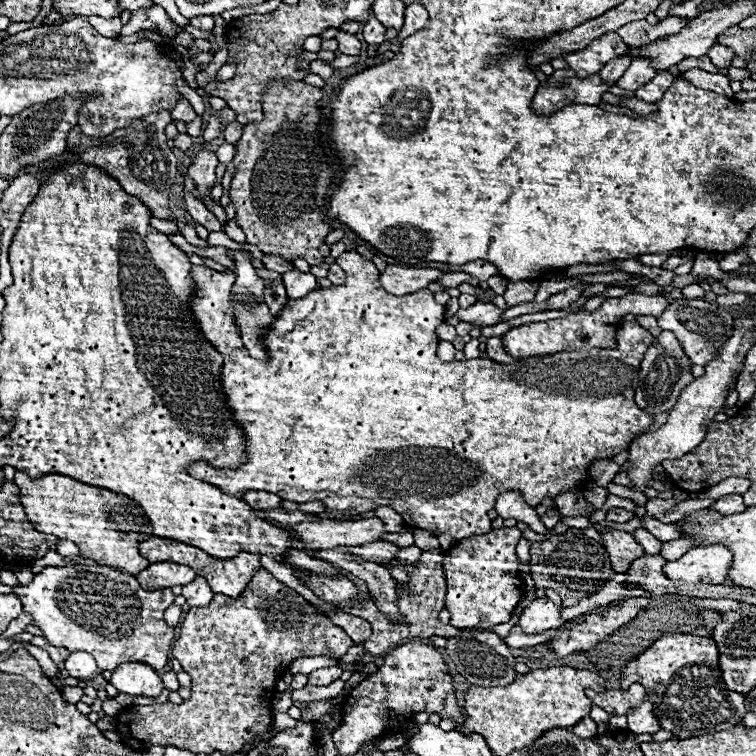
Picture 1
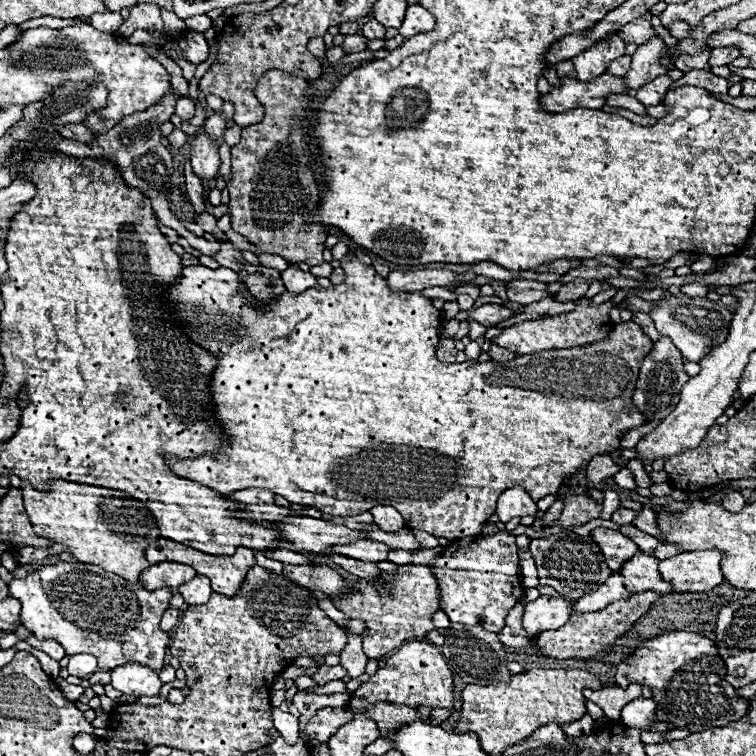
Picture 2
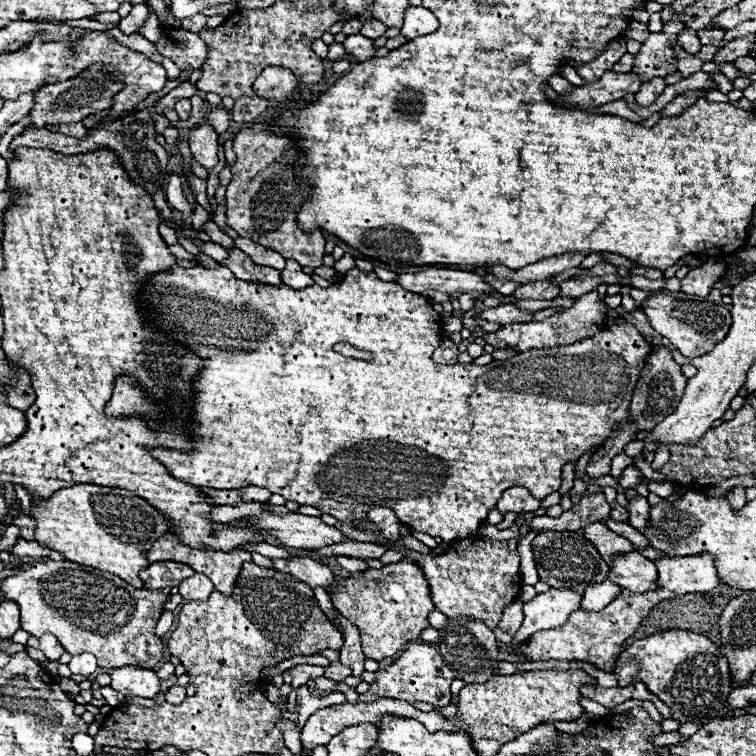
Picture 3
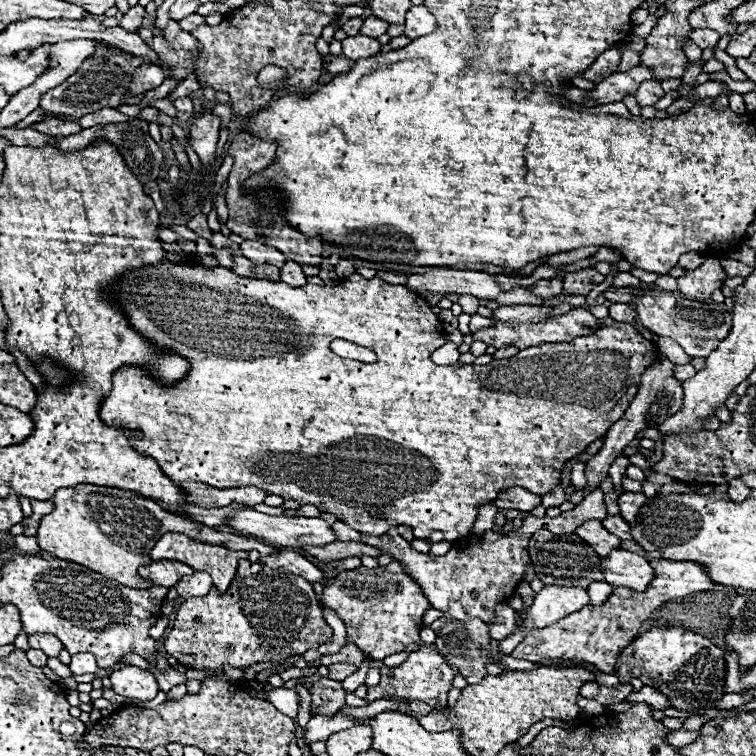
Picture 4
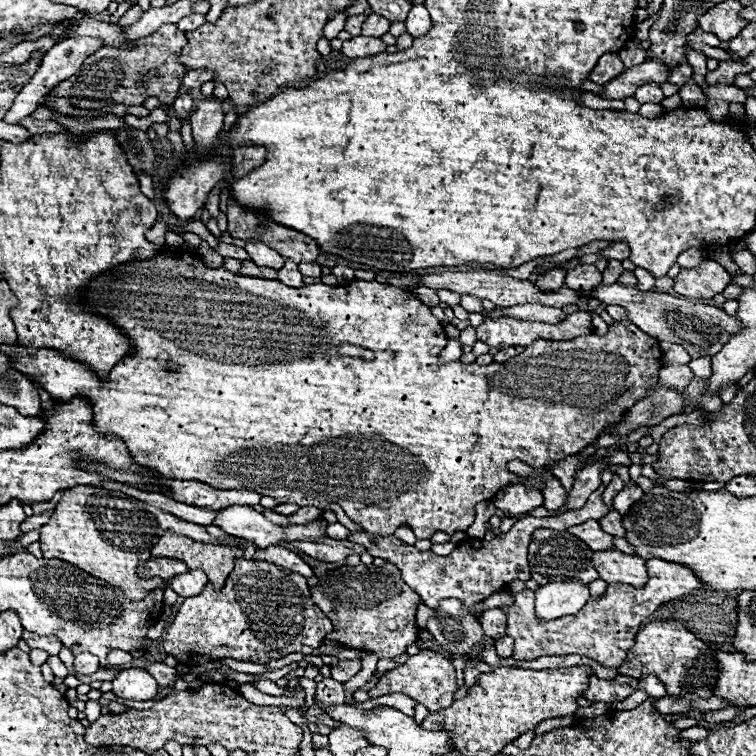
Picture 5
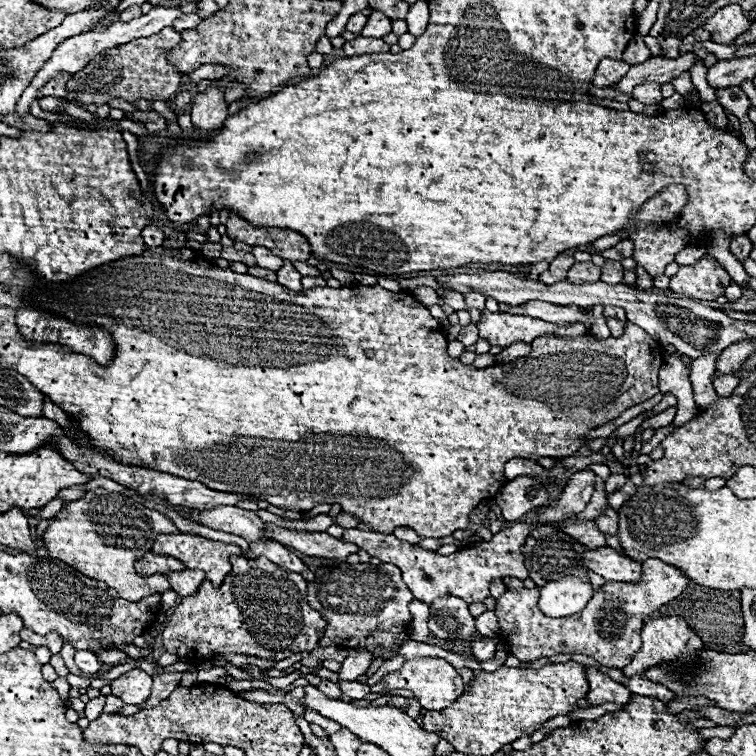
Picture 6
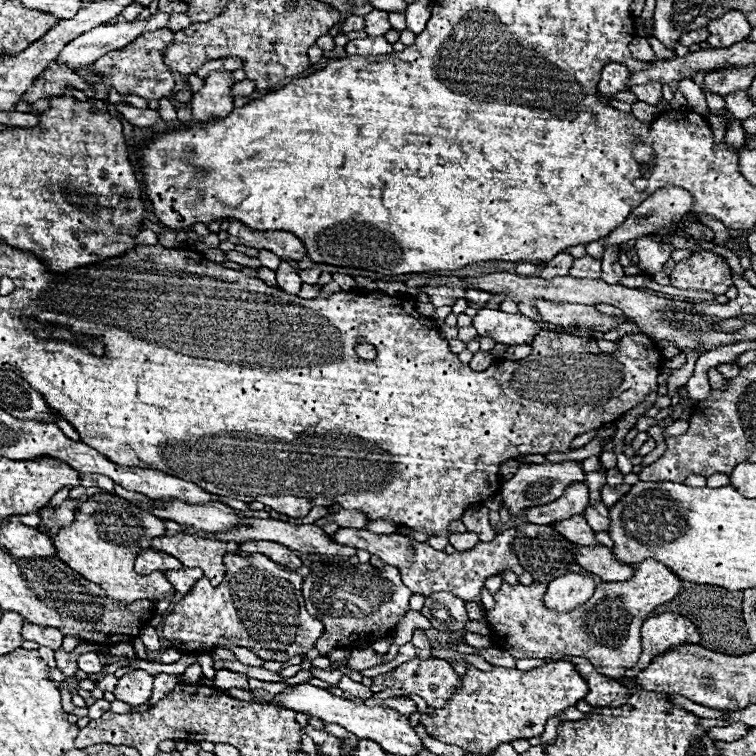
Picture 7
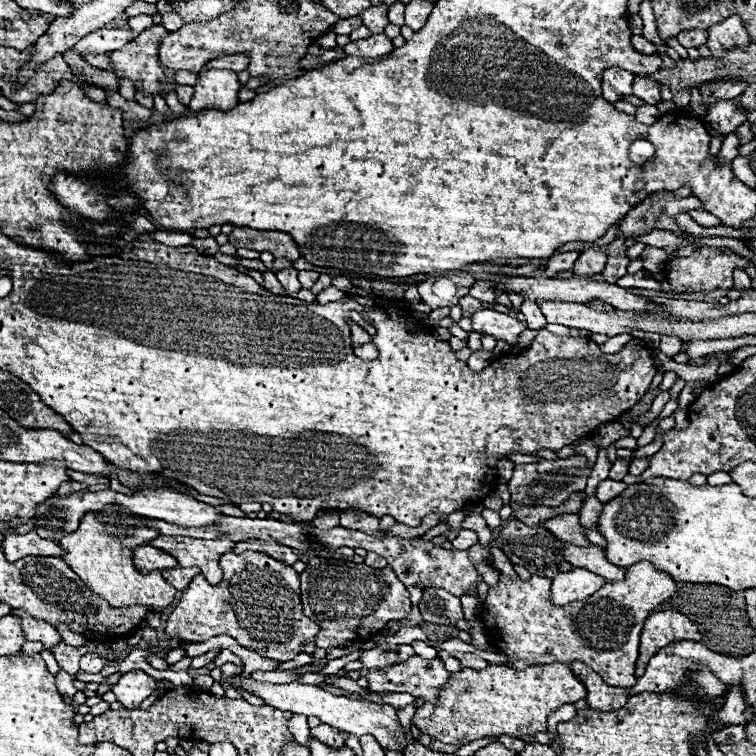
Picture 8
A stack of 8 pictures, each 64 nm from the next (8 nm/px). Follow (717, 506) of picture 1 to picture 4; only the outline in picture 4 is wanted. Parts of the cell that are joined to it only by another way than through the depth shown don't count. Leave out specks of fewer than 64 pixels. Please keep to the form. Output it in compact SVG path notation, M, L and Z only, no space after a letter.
M734 478L734 480L728 484L728 494L730 494L730 498L732 498L734 502L746 500L746 498L750 496L750 492L752 492L752 488L746 486L740 478Z

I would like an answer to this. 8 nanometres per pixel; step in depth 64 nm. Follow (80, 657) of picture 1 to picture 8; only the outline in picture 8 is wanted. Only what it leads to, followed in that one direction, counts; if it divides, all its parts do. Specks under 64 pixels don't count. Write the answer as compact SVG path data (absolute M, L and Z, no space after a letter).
M94 652L84 654L84 656L82 656L82 660L80 660L80 670L90 672L90 674L98 674L104 666L106 666L106 664L104 664L104 660L102 660L98 654L94 654Z

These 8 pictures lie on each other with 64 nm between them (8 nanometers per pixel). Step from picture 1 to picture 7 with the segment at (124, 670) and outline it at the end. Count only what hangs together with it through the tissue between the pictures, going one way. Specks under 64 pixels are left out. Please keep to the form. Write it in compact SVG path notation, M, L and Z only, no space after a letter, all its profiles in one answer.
M132 670L118 680L114 688L114 696L116 700L122 700L130 706L140 706L152 696L152 682L154 676L150 676L148 672Z

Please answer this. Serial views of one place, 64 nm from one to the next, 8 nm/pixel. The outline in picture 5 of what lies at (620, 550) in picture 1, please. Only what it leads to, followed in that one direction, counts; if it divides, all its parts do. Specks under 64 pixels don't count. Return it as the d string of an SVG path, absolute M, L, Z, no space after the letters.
M588 520L584 524L578 524L578 526L572 526L568 528L570 534L578 536L582 542L588 544L588 548L592 550L606 550L606 548L612 548L612 536L602 532L598 520Z

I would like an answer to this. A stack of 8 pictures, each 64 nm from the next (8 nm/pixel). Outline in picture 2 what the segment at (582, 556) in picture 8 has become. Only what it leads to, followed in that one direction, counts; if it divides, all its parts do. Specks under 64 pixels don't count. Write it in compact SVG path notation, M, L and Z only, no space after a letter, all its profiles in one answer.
M642 552L626 560L626 564L622 564L622 568L614 574L620 574L624 578L624 586L634 594L640 594L646 590L652 590L656 594L672 592L672 586L660 578L658 560Z

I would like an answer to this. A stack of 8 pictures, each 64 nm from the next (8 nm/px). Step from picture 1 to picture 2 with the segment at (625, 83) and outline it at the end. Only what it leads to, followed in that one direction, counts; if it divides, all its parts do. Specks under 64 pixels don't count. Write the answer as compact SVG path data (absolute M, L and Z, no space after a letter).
M654 36L650 42L638 46L632 54L632 66L624 78L626 84L630 88L640 88L650 80L668 74L672 64L662 64L662 52L666 52L666 44L660 36Z

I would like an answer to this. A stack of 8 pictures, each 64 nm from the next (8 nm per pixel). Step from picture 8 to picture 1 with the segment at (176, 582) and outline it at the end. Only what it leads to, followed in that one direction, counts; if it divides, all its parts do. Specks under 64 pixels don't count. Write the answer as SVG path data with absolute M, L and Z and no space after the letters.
M196 576L190 584L182 586L182 596L186 598L186 604L192 608L202 608L206 604L210 604L214 592L210 590L210 586L206 584L206 578Z

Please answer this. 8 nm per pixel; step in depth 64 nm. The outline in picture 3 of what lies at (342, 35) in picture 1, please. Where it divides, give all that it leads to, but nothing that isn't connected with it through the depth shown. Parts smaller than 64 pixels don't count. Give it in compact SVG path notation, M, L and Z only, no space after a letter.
M350 34L344 42L344 50L348 56L356 58L356 60L368 60L376 54L376 48L374 48L374 40L362 36L362 34Z

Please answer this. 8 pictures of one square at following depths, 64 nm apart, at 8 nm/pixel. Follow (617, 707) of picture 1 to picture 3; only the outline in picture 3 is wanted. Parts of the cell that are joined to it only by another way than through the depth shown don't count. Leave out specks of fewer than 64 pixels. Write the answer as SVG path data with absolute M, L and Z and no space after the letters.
M582 686L582 696L590 698L594 702L600 702L610 710L610 714L616 714L614 708L626 700L632 698L634 686L618 686L618 688L602 688L602 686Z

